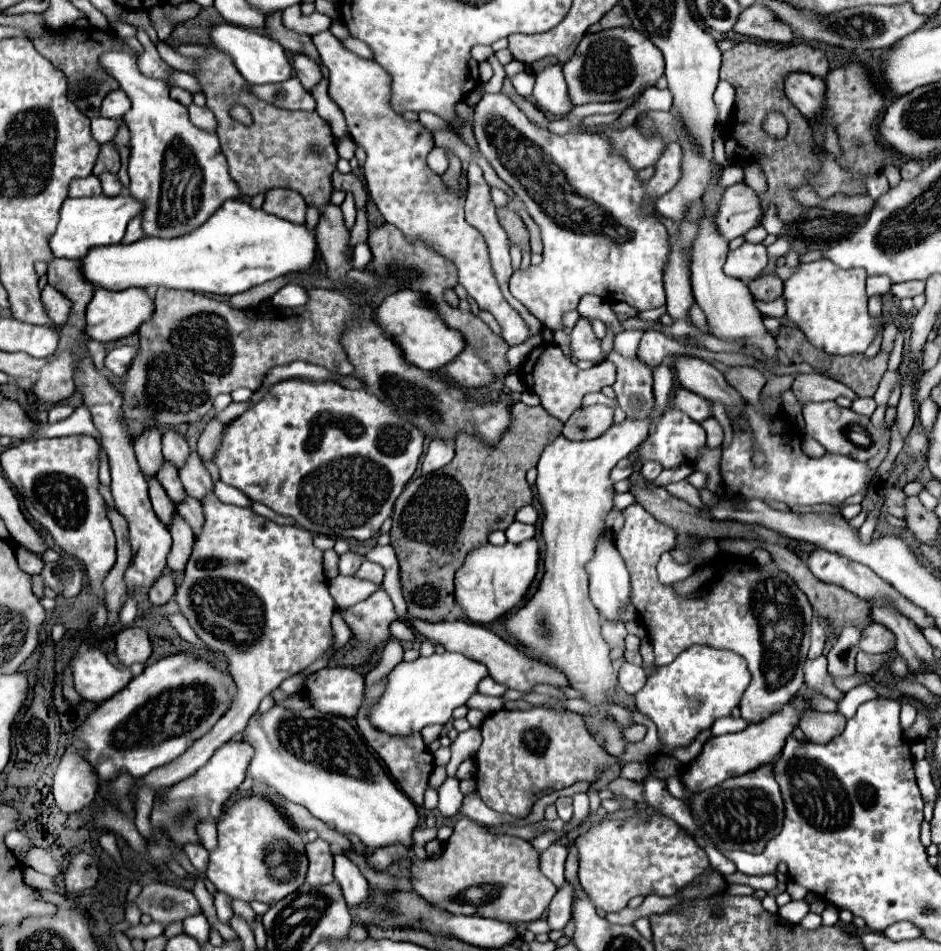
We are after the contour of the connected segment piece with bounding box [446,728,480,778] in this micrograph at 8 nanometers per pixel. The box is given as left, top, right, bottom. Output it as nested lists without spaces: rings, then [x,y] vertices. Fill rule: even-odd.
[[[470,728],[466,732],[460,732],[458,738],[450,744],[450,748],[452,748],[452,758],[446,764],[446,774],[452,778],[452,776],[456,776],[458,766],[464,760],[472,758],[476,754],[476,750],[480,748],[480,730],[478,728]]]

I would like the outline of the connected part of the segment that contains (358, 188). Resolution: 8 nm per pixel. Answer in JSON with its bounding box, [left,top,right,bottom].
[332,172,366,210]

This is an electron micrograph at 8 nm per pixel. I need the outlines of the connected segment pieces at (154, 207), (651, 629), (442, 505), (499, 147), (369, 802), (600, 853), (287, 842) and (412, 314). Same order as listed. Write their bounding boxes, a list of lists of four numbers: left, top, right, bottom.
[[100,52,242,238],[616,504,814,724],[390,402,562,622],[472,94,682,332],[242,706,418,848],[576,812,710,912],[206,796,308,906],[374,290,464,370]]

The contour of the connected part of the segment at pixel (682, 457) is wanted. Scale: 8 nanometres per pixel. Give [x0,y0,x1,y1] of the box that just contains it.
[610,408,706,482]

